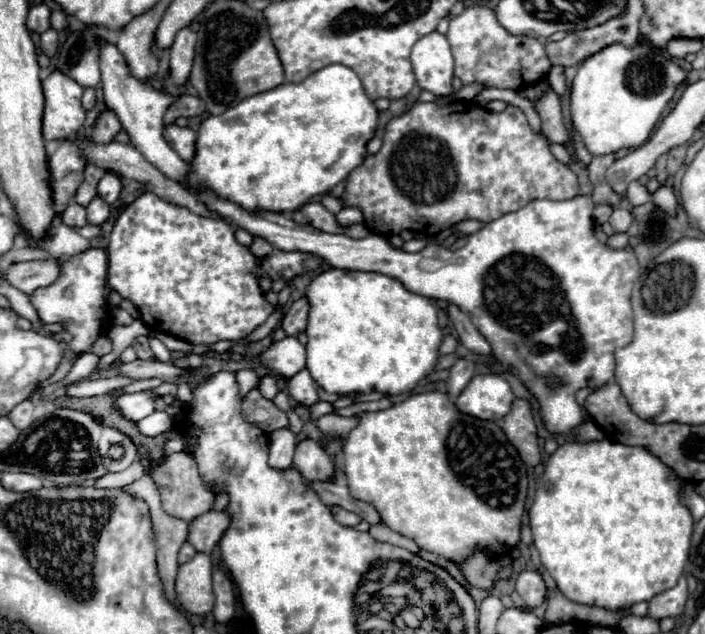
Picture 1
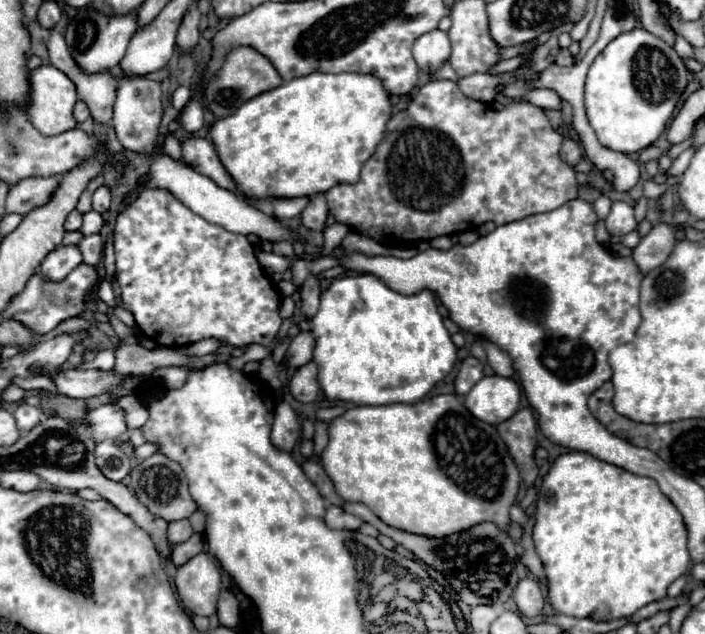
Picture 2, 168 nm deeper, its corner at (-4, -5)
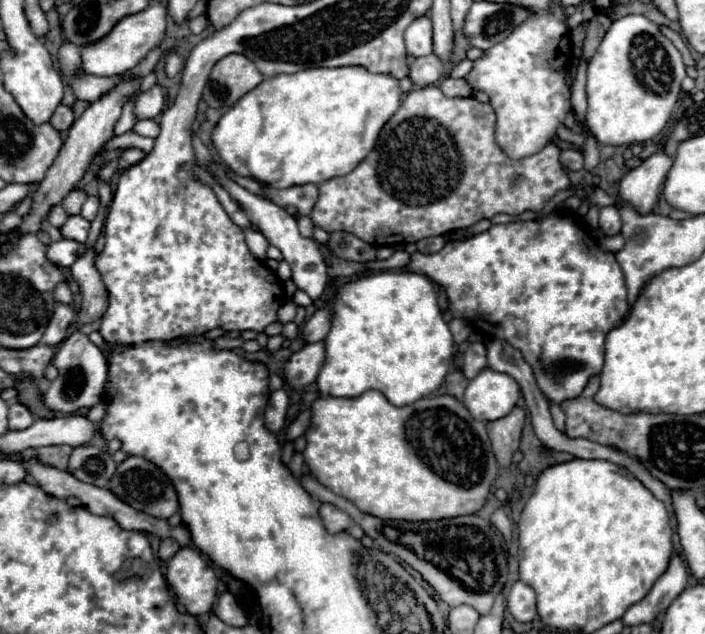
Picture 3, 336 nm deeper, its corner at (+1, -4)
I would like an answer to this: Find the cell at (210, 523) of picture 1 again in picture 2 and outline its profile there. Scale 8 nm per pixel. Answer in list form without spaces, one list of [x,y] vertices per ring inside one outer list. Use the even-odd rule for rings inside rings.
[[[189,519],[169,523],[169,541],[173,541],[173,543],[185,543],[191,535],[193,535],[193,527],[191,527]]]

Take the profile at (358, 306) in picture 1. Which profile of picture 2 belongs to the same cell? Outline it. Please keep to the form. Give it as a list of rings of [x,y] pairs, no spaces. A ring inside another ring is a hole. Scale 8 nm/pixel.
[[[345,275],[335,279],[321,295],[321,307],[311,319],[311,333],[315,337],[313,361],[319,369],[319,385],[331,401],[339,399],[355,405],[417,403],[437,381],[445,379],[457,359],[457,349],[443,325],[433,293],[421,291],[405,297],[373,275]]]

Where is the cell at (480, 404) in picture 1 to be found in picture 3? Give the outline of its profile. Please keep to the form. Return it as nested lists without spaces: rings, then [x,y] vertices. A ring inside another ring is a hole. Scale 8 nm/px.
[[[484,368],[472,378],[464,392],[464,406],[476,420],[498,420],[506,416],[520,398],[520,386],[508,374]]]

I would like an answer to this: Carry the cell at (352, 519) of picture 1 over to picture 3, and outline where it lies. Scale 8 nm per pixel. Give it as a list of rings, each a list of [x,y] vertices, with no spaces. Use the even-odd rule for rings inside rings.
[[[322,504],[322,506],[320,506],[320,518],[322,518],[322,522],[324,522],[324,528],[326,528],[328,532],[332,532],[332,534],[344,532],[344,530],[348,530],[350,524],[352,524],[350,516],[344,514],[342,510],[338,510],[338,508],[332,506],[332,504]]]

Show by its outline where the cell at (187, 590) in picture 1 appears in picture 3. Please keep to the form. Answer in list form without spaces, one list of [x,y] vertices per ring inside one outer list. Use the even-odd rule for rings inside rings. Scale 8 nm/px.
[[[184,546],[170,558],[166,580],[188,614],[210,612],[216,600],[216,576],[196,548]]]

